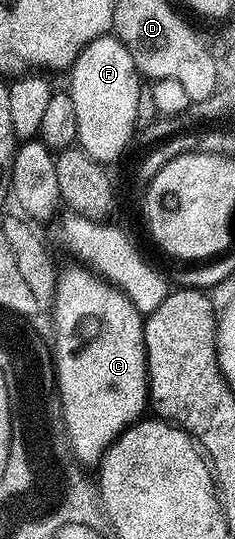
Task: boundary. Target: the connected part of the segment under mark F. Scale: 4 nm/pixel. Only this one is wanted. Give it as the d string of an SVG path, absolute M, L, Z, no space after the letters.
M115 36L96 38L77 53L71 67L67 93L75 100L75 116L79 116L77 142L82 150L102 164L113 162L133 141L136 109L143 83L137 65L127 48Z

